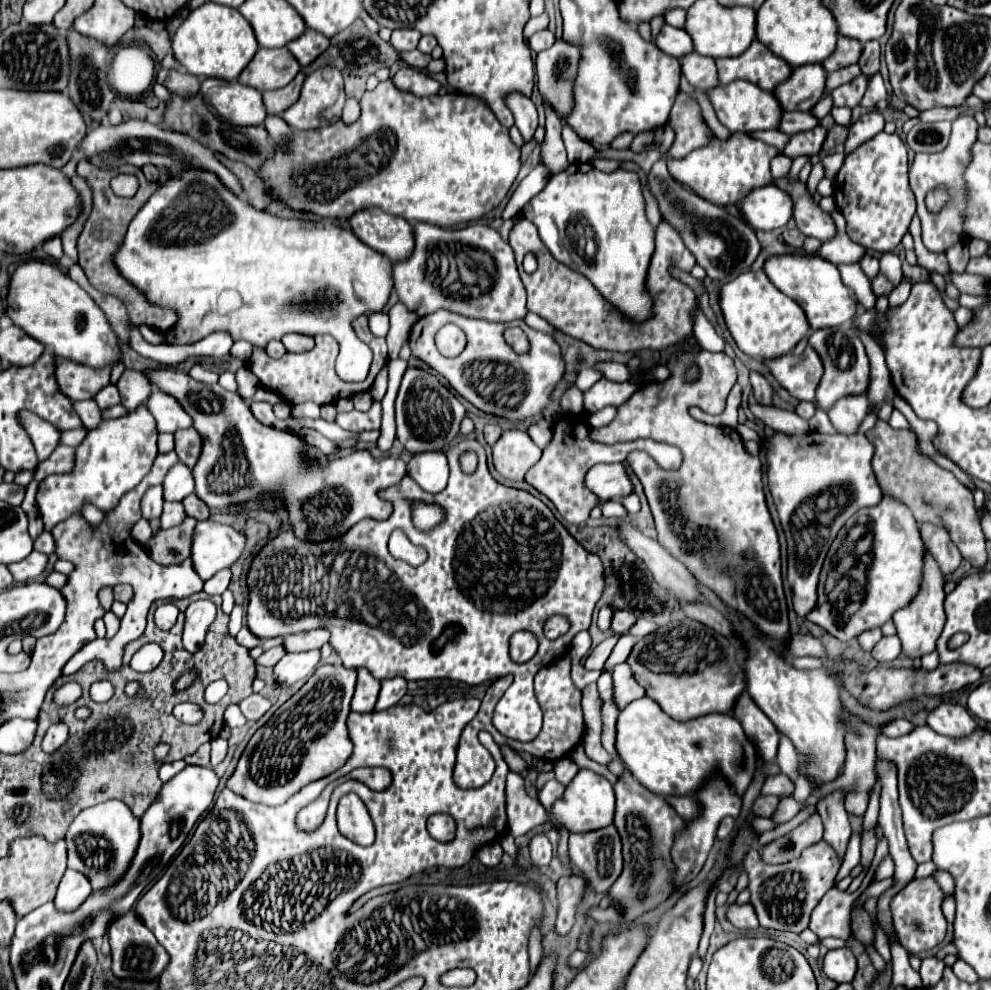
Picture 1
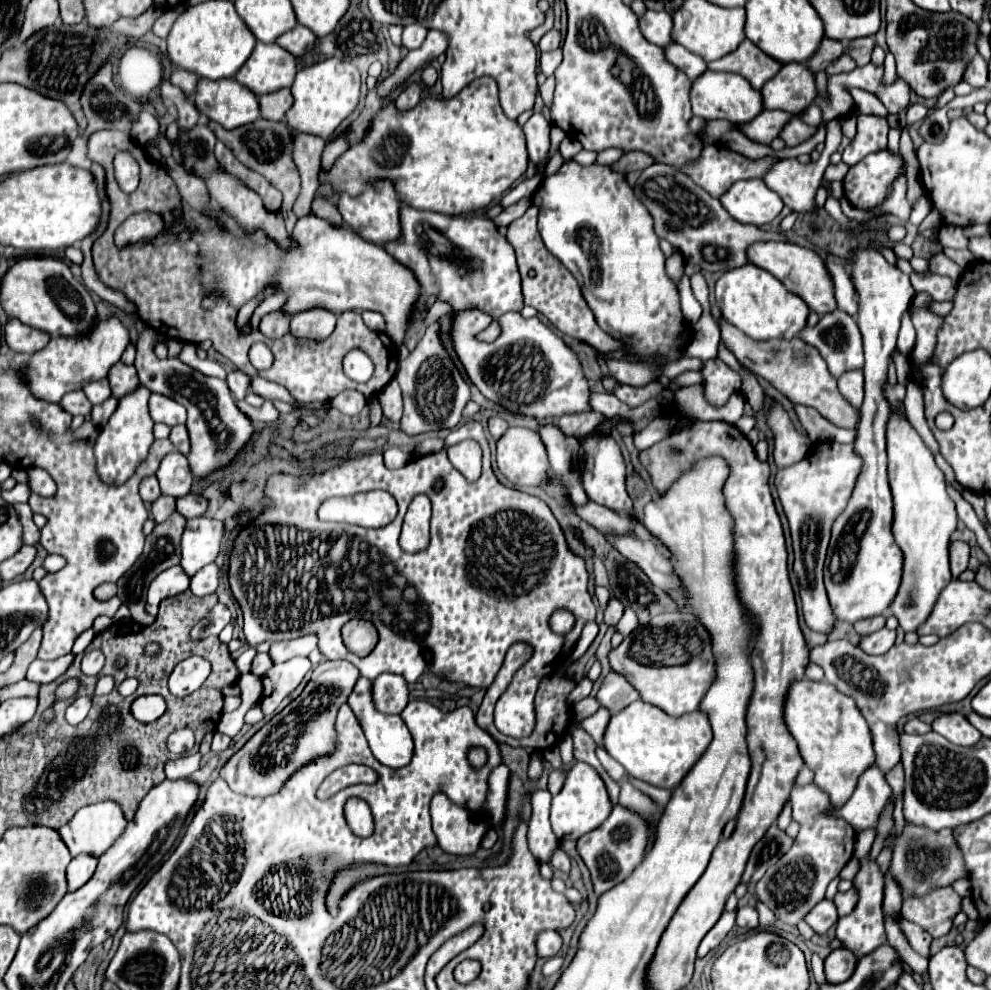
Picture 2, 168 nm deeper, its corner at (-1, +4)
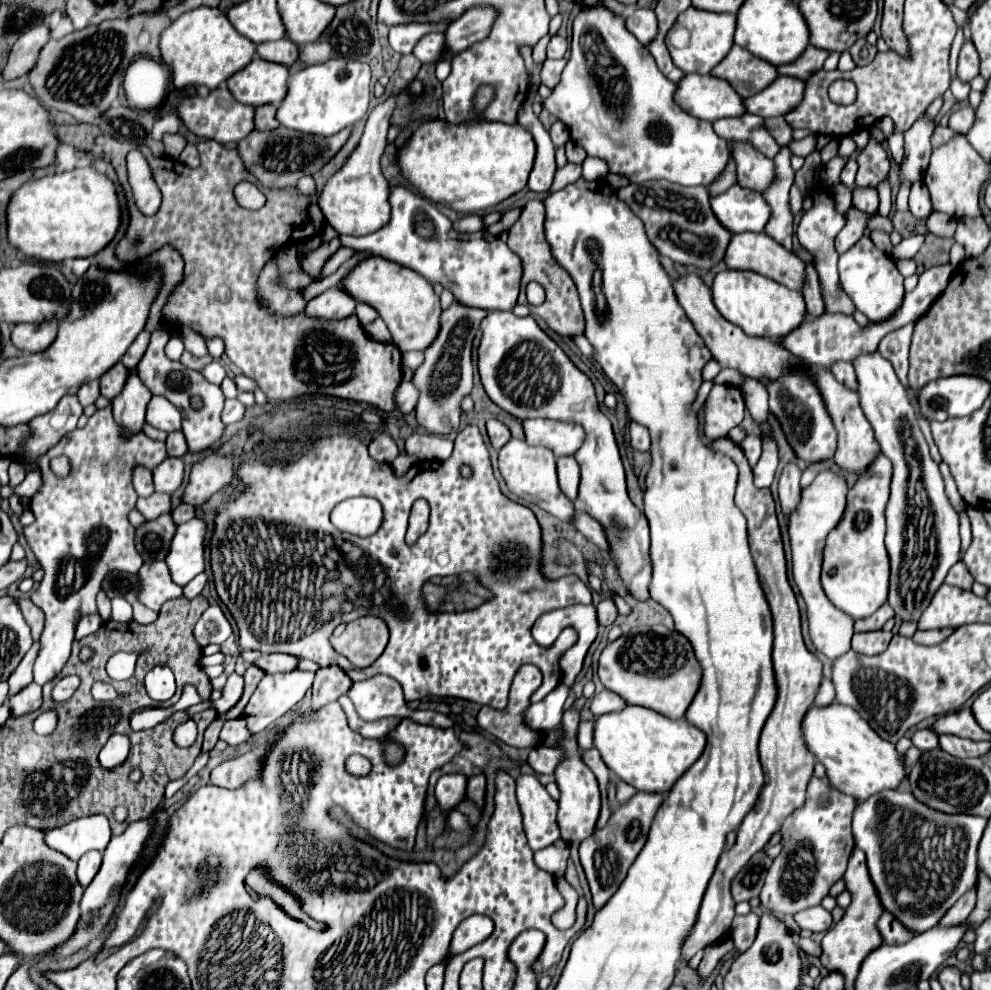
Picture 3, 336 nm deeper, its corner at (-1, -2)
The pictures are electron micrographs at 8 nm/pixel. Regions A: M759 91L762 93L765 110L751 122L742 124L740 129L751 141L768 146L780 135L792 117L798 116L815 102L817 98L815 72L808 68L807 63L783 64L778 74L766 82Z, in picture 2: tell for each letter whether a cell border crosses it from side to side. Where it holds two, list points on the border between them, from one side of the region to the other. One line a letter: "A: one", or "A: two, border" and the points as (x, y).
A: two, border (765, 109), (783, 109), (795, 115)

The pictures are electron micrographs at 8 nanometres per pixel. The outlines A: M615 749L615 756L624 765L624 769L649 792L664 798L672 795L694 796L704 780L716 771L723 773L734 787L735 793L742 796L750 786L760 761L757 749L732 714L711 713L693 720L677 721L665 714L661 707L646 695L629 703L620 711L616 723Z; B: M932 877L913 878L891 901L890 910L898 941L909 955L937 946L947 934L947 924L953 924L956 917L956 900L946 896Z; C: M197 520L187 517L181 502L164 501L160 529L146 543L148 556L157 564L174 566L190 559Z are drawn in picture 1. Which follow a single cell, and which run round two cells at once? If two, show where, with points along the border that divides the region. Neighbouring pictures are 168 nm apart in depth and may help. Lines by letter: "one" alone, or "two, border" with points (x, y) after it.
A: one
B: two, border (947, 896), (941, 902), (941, 911), (947, 923)
C: two, border (186, 517), (172, 527), (160, 529)

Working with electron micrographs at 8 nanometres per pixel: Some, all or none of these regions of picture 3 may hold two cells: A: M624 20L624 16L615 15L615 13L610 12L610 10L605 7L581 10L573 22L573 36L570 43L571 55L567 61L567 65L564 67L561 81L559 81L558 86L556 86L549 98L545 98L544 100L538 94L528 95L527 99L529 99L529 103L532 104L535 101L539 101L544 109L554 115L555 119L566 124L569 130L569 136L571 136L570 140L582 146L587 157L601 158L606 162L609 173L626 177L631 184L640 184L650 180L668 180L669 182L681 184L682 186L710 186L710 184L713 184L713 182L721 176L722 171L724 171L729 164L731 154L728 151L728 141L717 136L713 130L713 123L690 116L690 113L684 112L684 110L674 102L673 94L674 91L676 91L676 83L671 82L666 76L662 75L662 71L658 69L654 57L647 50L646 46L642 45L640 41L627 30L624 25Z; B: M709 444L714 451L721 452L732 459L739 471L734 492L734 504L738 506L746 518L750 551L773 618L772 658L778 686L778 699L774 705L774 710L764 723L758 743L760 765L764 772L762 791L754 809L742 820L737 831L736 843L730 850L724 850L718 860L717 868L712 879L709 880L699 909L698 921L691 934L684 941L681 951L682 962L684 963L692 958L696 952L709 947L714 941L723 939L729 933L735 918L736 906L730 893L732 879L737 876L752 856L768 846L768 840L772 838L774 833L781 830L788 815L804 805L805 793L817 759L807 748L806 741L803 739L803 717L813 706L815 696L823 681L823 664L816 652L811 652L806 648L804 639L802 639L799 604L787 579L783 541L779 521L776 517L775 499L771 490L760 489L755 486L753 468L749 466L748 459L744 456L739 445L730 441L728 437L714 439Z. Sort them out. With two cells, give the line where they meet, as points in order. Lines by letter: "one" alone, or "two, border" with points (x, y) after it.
A: one
B: one

